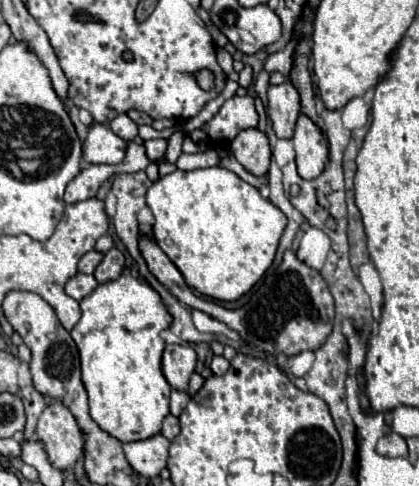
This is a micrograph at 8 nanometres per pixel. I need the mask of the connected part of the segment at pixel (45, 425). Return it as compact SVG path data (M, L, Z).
M60 400L46 406L42 412L38 418L36 436L44 442L50 462L60 470L72 468L84 454L84 438L76 418Z

